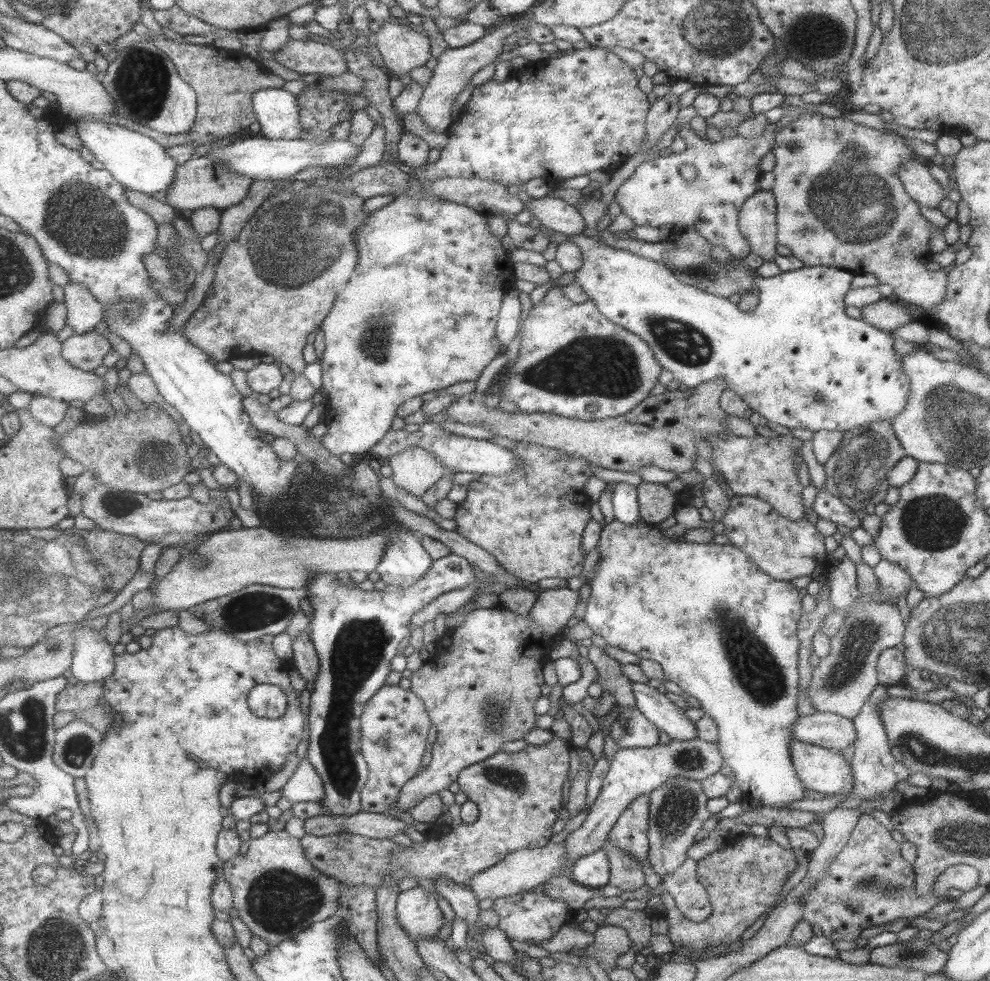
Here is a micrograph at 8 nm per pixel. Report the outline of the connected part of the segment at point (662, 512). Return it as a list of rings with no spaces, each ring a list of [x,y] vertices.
[[[642,482],[637,486],[641,518],[651,524],[666,520],[675,514],[678,498],[666,484]]]

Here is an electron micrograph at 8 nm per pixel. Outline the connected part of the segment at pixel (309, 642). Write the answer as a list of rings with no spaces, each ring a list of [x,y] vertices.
[[[306,628],[295,638],[294,648],[293,667],[297,667],[307,679],[314,683],[319,677],[321,658],[309,628]]]

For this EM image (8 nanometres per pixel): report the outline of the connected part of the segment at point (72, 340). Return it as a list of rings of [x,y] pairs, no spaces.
[[[96,331],[86,334],[75,333],[63,343],[64,356],[76,367],[94,372],[105,365],[107,356],[112,352],[112,342]]]

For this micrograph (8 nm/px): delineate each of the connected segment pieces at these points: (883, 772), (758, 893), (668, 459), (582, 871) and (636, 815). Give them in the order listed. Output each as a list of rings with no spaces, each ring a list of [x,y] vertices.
[[[878,685],[874,693],[868,698],[861,711],[853,718],[856,730],[857,740],[853,748],[849,749],[849,763],[853,774],[853,787],[851,792],[855,798],[860,800],[872,800],[876,794],[890,792],[900,780],[907,780],[911,772],[909,768],[890,753],[891,745],[889,744],[888,735],[886,734],[883,722],[880,720],[878,706],[890,698],[887,694],[886,685]]]
[[[752,834],[732,836],[721,848],[697,861],[697,879],[706,888],[712,905],[712,914],[706,921],[696,923],[676,912],[676,906],[670,906],[672,897],[666,892],[660,895],[663,915],[652,917],[668,921],[667,936],[675,946],[690,946],[694,952],[702,952],[706,946],[718,947],[736,942],[760,916],[771,913],[784,884],[798,866],[794,850],[783,848],[771,837]]]
[[[712,379],[700,383],[696,388],[675,385],[668,388],[663,394],[648,396],[627,415],[592,421],[568,418],[554,414],[554,412],[528,414],[528,412],[522,412],[522,409],[518,410],[518,412],[506,412],[502,407],[490,408],[486,404],[486,398],[488,398],[490,390],[483,392],[472,391],[465,394],[456,400],[452,406],[449,406],[444,413],[448,413],[449,420],[452,422],[465,425],[480,424],[494,434],[519,443],[530,442],[530,444],[540,444],[540,446],[548,446],[548,448],[558,448],[566,452],[566,454],[588,460],[592,466],[624,472],[637,472],[642,466],[658,466],[662,470],[670,470],[674,474],[680,474],[696,470],[694,468],[698,455],[698,450],[695,446],[696,439],[707,441],[708,435],[730,434],[726,431],[728,414],[724,413],[719,405],[721,394],[726,389],[727,384],[724,379]]]
[[[603,851],[593,852],[583,856],[573,866],[575,880],[587,887],[601,887],[608,884],[610,875],[608,873],[606,856]]]
[[[641,794],[626,807],[609,832],[609,840],[642,864],[649,854],[649,795]]]

